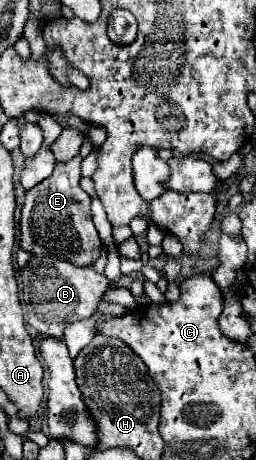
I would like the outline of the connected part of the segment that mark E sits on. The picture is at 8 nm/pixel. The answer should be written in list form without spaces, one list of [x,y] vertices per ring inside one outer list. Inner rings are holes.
[[[79,155],[69,162],[57,162],[53,174],[25,194],[19,220],[23,250],[37,256],[53,254],[75,266],[91,266],[97,260],[97,254],[101,254],[101,238],[91,220],[91,198],[79,186],[81,162]]]

